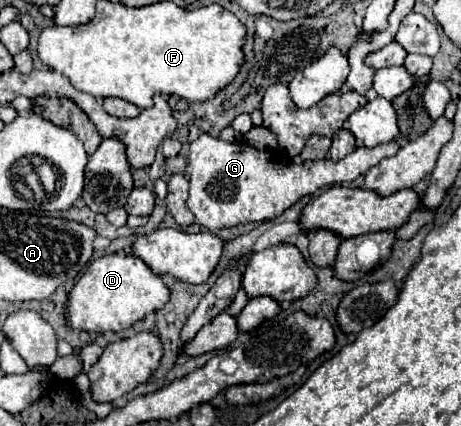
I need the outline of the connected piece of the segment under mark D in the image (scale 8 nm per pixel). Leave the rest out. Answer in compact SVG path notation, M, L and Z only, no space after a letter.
M106 254L96 258L68 296L68 320L76 330L88 332L122 332L142 320L146 314L158 312L170 300L170 290L144 260L124 254Z

